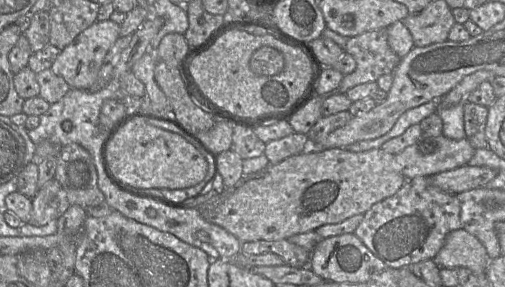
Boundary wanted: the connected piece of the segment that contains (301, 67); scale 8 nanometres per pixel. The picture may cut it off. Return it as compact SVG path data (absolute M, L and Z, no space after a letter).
M232 29L224 33L208 50L197 55L189 71L199 92L210 102L242 118L261 118L290 109L304 96L312 73L306 53L267 33L254 33L245 29Z

